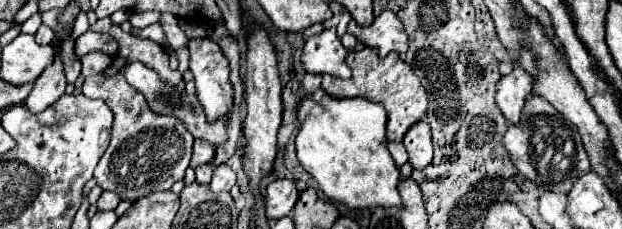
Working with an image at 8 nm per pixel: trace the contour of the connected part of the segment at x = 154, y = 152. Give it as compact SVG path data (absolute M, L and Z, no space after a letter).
M123 68L115 70L113 74L99 72L85 78L83 94L105 100L115 114L111 144L95 168L93 178L97 180L97 186L115 192L121 200L135 202L153 192L169 190L177 180L183 180L191 162L191 132L185 128L183 120L155 114L149 108L145 96L127 84Z

